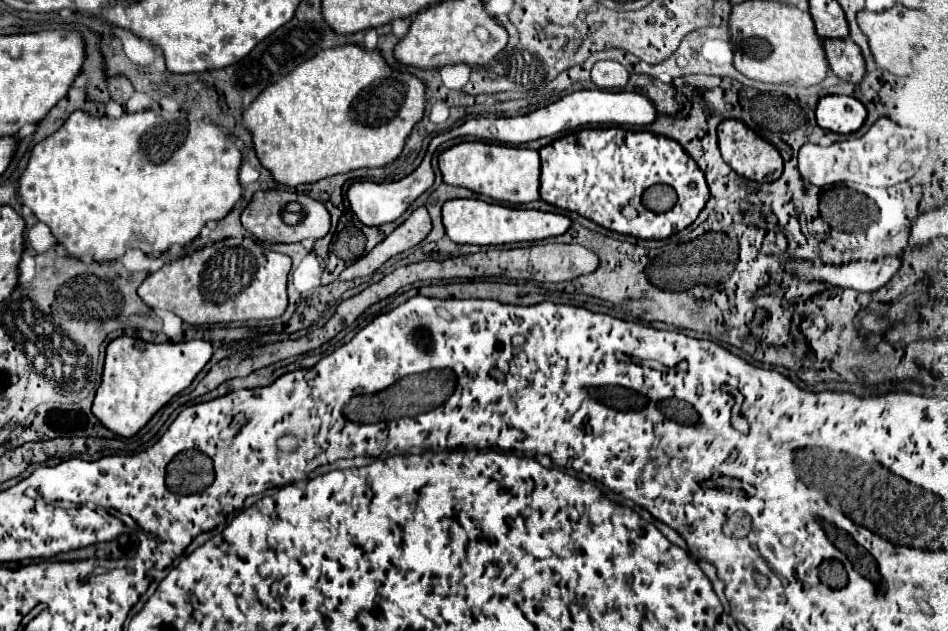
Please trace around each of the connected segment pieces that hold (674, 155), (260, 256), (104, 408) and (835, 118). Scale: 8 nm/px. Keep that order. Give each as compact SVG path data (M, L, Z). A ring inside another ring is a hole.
M589 128L557 138L549 146L541 148L539 154L541 198L561 210L577 212L611 232L663 240L693 224L709 200L705 174L699 170L697 162L683 150L683 146L679 146L679 142L673 142L671 138L659 136L655 132ZM627 204L639 212L635 220L627 220L621 214L621 208Z
M253 236L219 240L185 258L165 264L139 286L139 296L149 308L175 312L183 322L203 326L279 318L287 310L287 276L291 258L263 248Z
M121 336L107 346L101 386L93 400L93 414L105 428L129 438L137 434L175 394L189 386L211 356L213 346L205 340L153 344Z
M823 96L817 104L817 124L831 132L857 132L863 126L865 116L865 106L851 96Z

